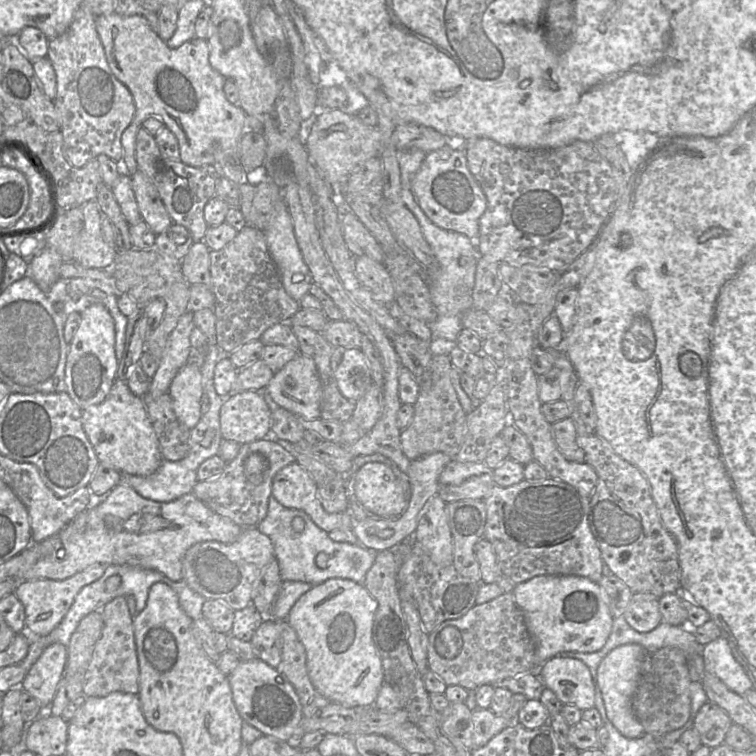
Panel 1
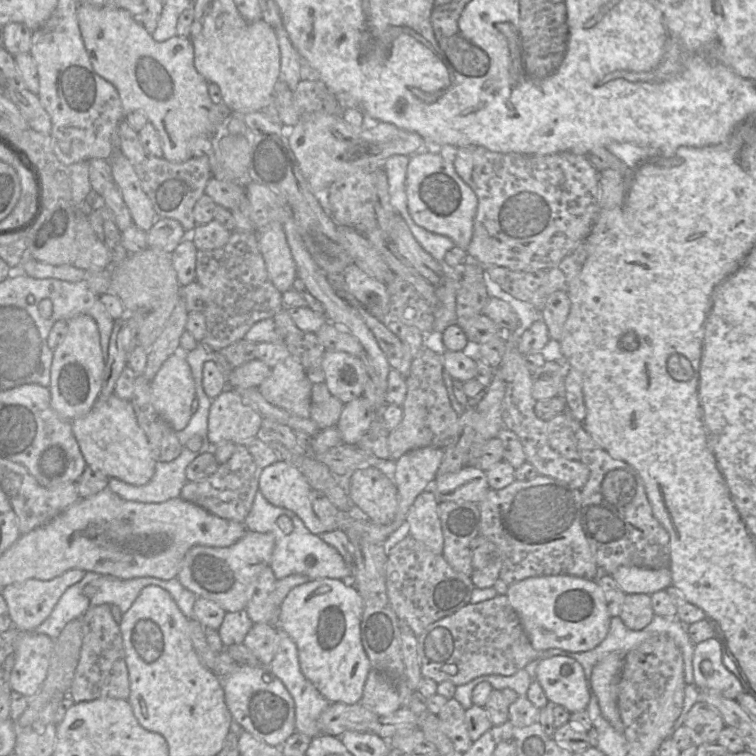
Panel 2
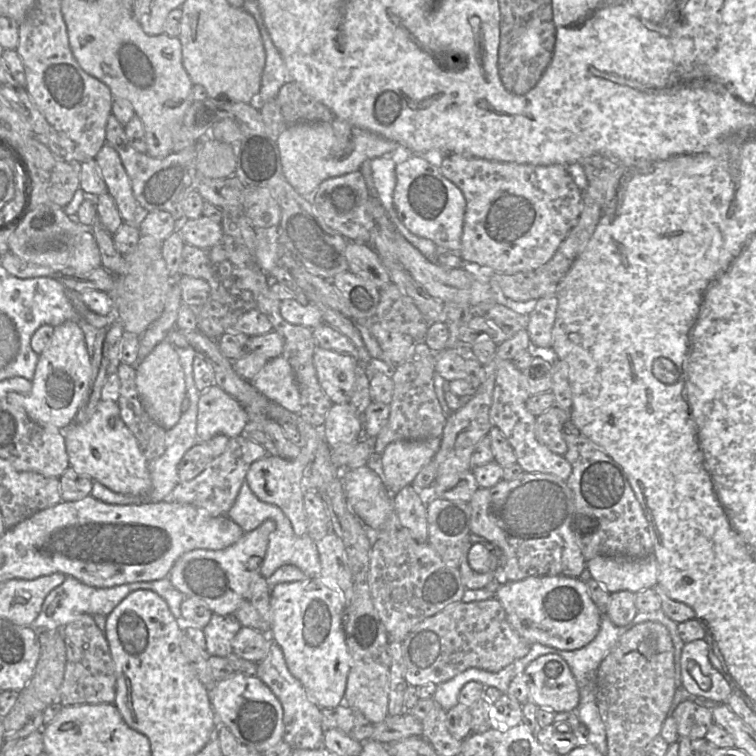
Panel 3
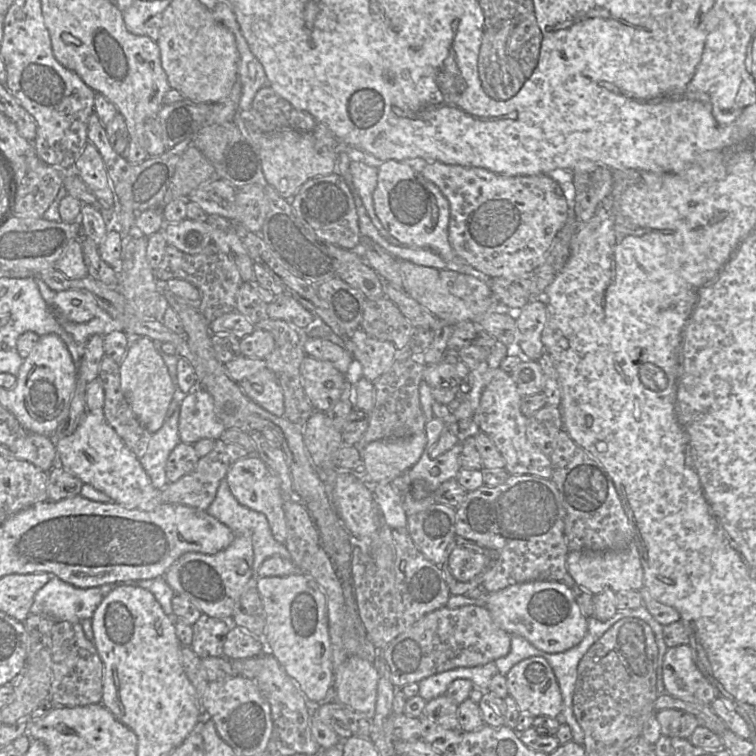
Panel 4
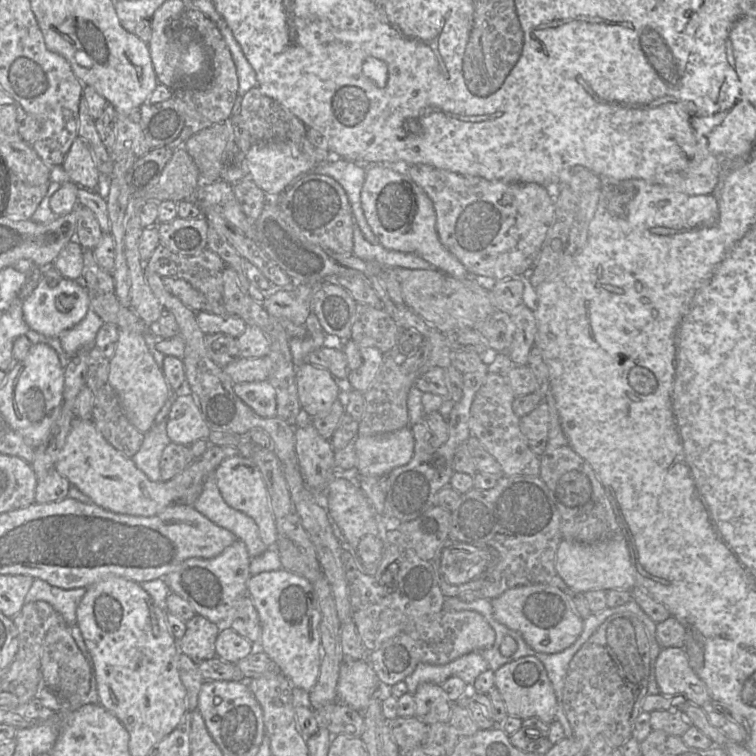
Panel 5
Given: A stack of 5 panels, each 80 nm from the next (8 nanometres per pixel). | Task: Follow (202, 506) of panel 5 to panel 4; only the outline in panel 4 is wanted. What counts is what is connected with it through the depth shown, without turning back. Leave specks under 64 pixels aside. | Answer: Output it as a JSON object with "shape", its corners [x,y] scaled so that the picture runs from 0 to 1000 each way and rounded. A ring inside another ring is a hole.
{"shape":[[[298,635],[291,639],[284,660],[272,677],[302,696],[313,709],[332,712],[339,766],[351,739],[362,734],[384,739],[376,718],[361,710],[351,681],[319,668],[304,651]]]}

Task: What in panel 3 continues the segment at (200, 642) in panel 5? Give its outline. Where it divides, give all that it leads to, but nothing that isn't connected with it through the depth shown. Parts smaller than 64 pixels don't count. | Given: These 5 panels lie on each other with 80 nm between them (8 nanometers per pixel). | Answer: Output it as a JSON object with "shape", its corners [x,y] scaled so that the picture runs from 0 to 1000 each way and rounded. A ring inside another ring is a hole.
{"shape":[[[282,812],[267,832],[271,841],[271,861],[279,868],[300,869],[307,862],[307,847],[319,832],[310,813]]]}

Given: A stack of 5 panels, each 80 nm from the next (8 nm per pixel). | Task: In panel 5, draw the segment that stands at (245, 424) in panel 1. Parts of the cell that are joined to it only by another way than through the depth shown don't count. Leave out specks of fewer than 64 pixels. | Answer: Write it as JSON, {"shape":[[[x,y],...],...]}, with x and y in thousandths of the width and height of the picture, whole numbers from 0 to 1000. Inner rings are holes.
{"shape":[[[238,522],[230,529],[220,554],[220,570],[226,586],[246,590],[274,581],[279,573],[253,522]]]}

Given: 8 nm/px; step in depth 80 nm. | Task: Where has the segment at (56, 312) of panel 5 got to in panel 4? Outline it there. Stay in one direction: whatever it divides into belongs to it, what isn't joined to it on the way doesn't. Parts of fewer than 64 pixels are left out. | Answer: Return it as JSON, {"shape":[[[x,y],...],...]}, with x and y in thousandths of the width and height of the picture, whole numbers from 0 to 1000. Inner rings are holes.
{"shape":[[[87,384],[74,386],[70,392],[69,406],[74,410],[79,421],[94,427],[112,427],[126,419],[134,419],[140,427],[147,426],[147,421],[128,402],[124,392],[112,384]]]}

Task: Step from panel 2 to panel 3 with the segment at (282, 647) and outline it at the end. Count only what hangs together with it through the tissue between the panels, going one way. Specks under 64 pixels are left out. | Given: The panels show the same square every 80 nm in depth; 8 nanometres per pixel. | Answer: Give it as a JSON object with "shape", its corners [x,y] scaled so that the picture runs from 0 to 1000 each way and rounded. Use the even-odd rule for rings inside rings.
{"shape":[[[361,851],[349,873],[340,877],[337,892],[352,905],[370,927],[374,937],[376,970],[373,979],[386,991],[417,991],[426,987],[427,934],[419,930],[406,915],[399,903],[382,888],[372,857]]]}

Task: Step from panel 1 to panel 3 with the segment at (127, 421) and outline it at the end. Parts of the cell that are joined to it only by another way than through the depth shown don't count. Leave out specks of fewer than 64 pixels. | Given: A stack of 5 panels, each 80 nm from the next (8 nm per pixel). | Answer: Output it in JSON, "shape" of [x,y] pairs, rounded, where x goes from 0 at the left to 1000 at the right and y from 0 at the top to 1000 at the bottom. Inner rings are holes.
{"shape":[[[132,530],[122,549],[111,558],[95,561],[82,567],[93,618],[102,626],[119,631],[149,651],[177,656],[194,655],[201,646],[196,608],[184,594],[183,585],[159,552],[159,541],[152,530]]]}

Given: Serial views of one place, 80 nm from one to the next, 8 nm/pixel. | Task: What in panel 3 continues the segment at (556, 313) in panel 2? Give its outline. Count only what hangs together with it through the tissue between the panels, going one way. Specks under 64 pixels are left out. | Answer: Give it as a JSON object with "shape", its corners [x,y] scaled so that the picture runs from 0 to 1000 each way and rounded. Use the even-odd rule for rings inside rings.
{"shape":[[[734,389],[709,398],[698,418],[696,433],[704,456],[720,460],[729,459],[737,405],[738,397]]]}

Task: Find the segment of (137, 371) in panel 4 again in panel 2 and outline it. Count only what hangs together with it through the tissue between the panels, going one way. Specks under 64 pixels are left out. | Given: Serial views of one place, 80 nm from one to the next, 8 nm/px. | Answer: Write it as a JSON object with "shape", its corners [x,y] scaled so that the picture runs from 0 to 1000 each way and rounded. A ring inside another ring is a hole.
{"shape":[[[235,464],[225,471],[198,505],[201,536],[231,570],[249,562],[262,538],[258,505],[245,467]]]}

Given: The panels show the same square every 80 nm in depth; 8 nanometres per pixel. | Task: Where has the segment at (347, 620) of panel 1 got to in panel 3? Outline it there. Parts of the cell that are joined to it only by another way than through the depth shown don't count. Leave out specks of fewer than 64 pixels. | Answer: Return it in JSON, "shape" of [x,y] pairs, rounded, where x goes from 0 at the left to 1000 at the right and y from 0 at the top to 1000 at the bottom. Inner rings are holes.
{"shape":[[[421,765],[369,771],[358,778],[358,831],[353,839],[373,860],[384,890],[393,897],[407,918],[425,934],[439,935],[456,931],[459,894],[468,872],[463,865],[452,827],[456,791],[452,782],[442,780]]]}

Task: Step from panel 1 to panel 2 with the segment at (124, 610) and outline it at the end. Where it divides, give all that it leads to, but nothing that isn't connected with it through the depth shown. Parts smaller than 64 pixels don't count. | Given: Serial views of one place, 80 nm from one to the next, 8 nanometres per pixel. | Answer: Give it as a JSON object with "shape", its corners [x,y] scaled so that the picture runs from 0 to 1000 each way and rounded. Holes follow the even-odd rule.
{"shape":[[[140,799],[127,802],[103,816],[110,833],[110,848],[89,919],[97,930],[134,923],[169,923],[172,899],[159,835],[161,812],[157,804]]]}

